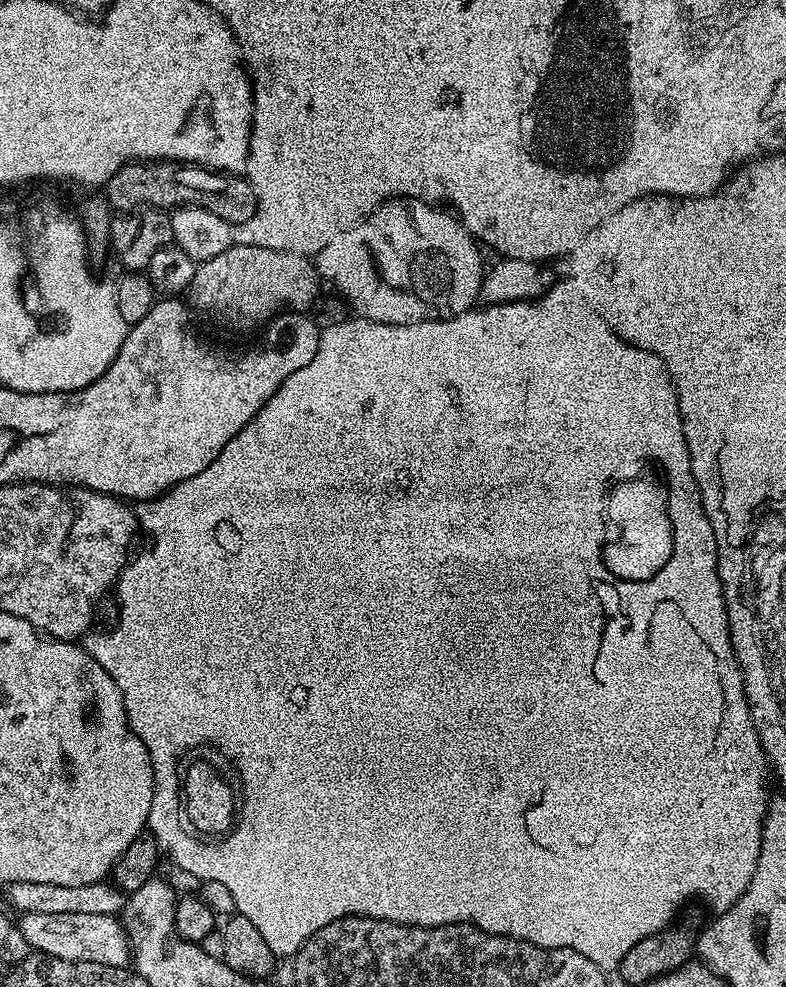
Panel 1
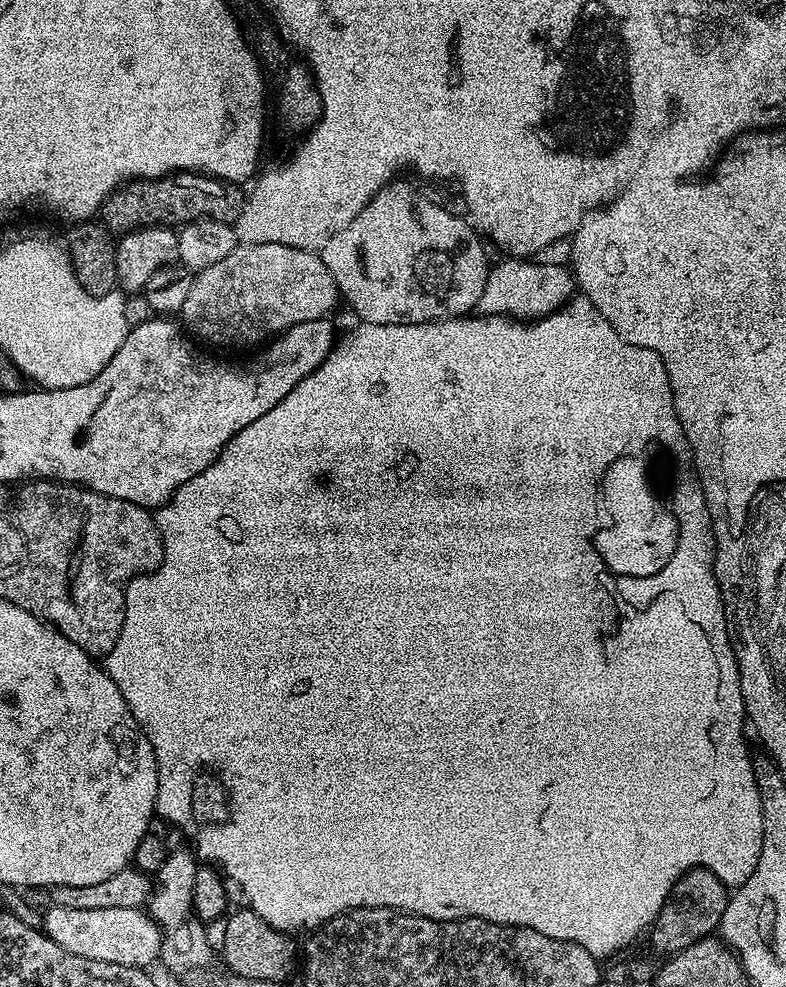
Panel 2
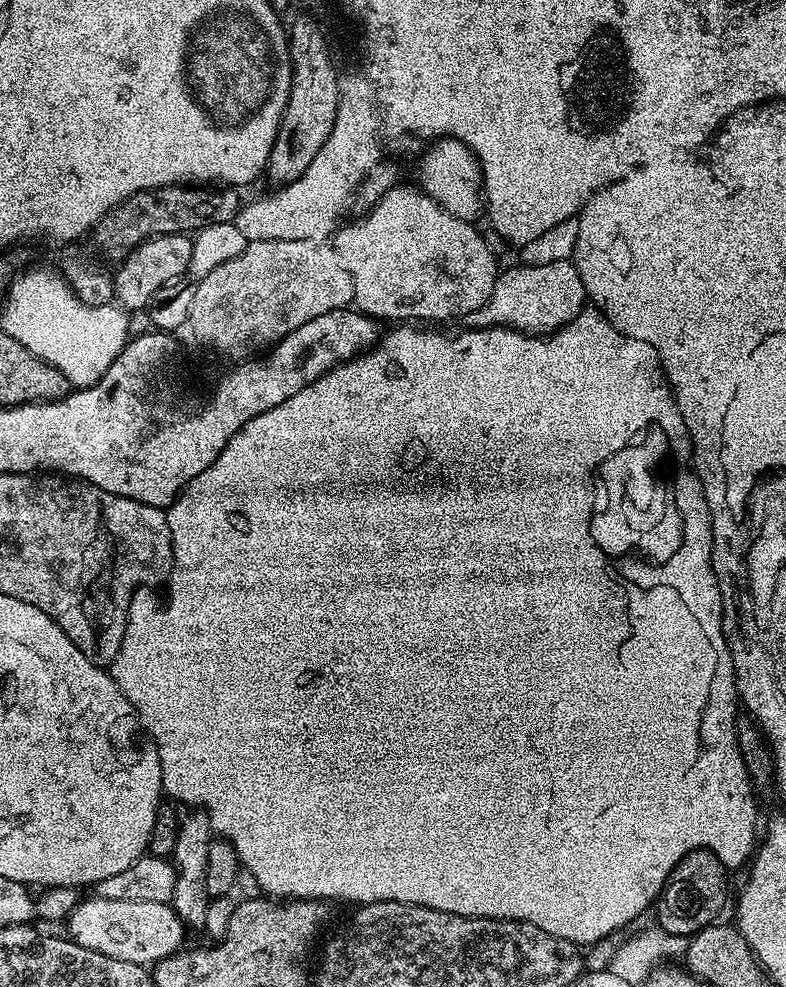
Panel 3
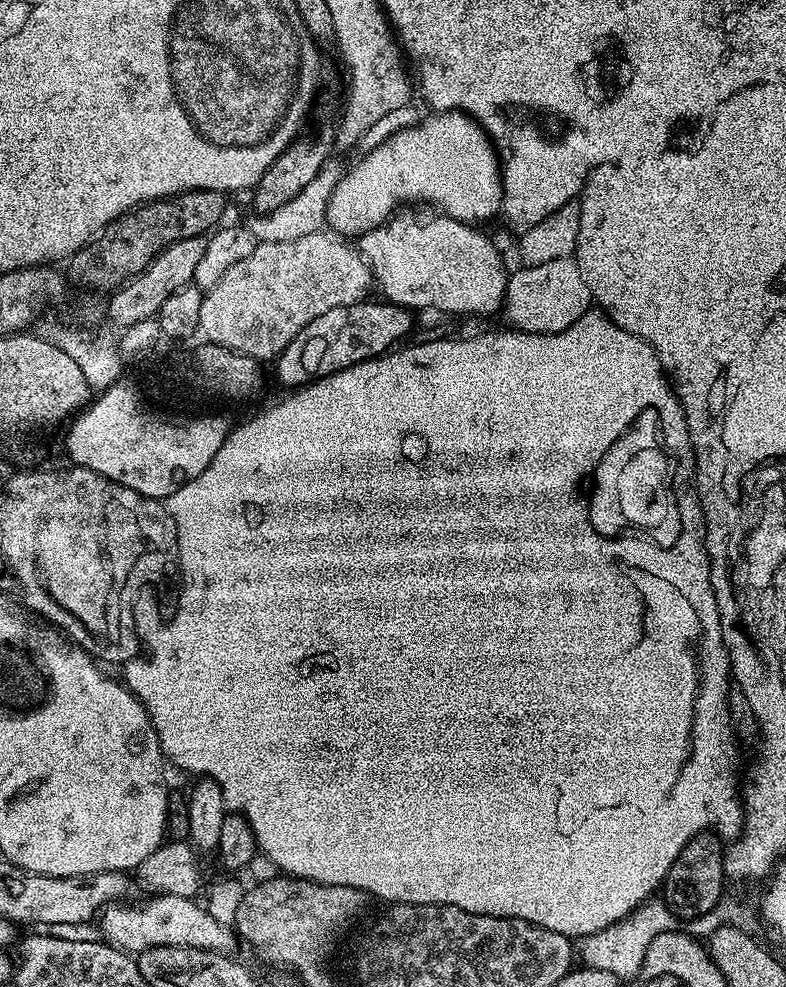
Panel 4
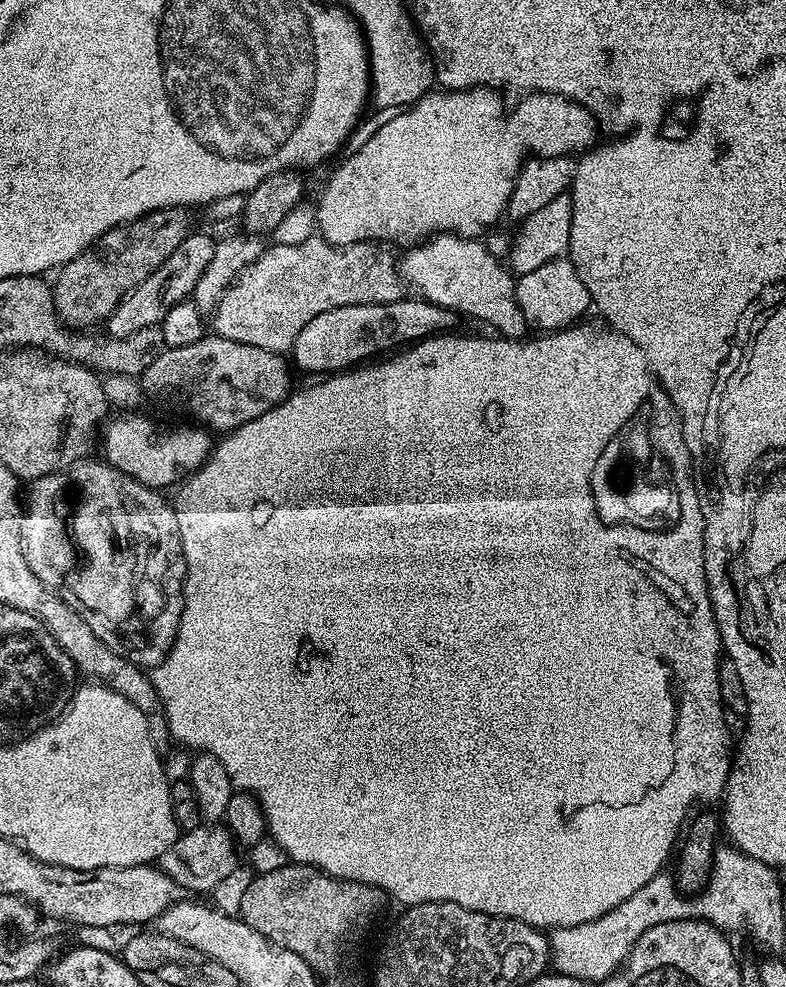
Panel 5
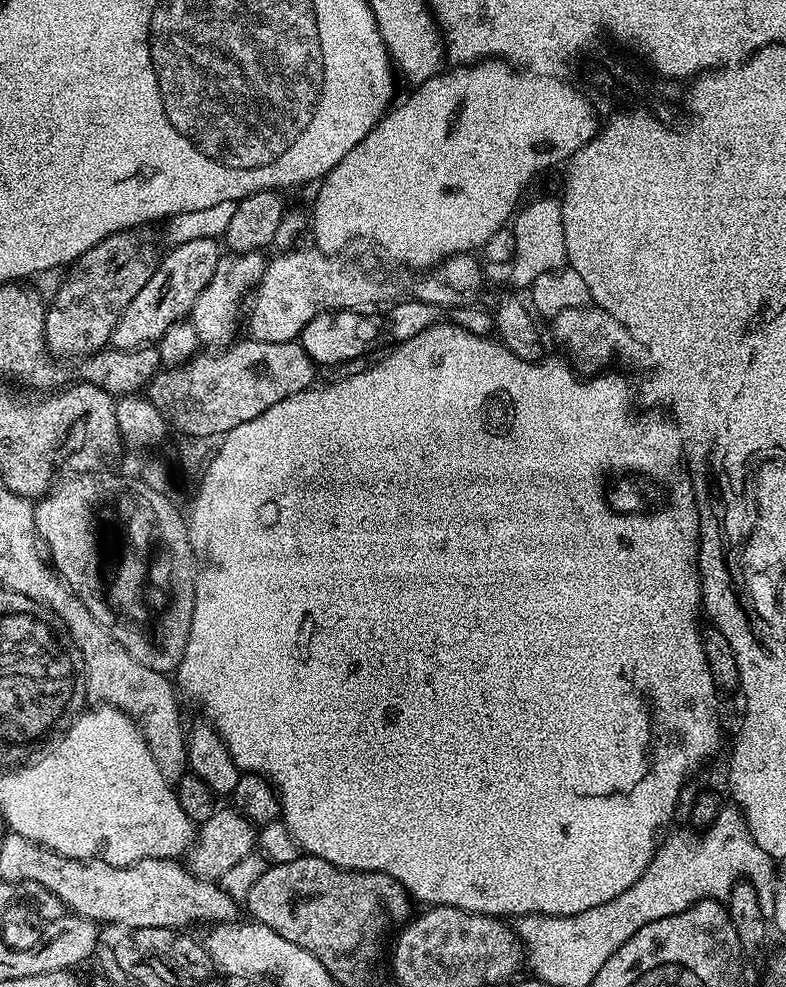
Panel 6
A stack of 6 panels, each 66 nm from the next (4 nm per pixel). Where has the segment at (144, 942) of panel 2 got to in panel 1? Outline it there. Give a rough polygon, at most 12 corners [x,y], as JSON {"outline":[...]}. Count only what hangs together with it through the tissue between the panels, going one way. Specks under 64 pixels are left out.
{"outline":[[23,913],[35,951],[123,968],[128,931],[116,916]]}

